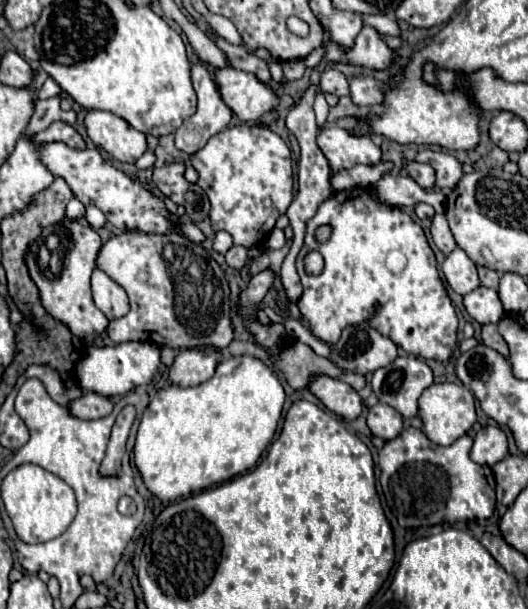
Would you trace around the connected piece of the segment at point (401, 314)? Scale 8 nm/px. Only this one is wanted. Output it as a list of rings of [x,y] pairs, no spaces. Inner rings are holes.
[[[356,187],[339,198],[332,195],[319,206],[317,214],[307,222],[305,244],[297,256],[297,270],[303,288],[307,288],[297,302],[299,310],[309,322],[311,332],[323,342],[335,344],[345,326],[369,320],[379,334],[391,338],[409,354],[433,358],[443,364],[455,354],[459,320],[439,278],[433,250],[421,226],[403,210],[377,202],[369,189]],[[321,224],[333,226],[327,244],[317,244],[313,238]],[[313,250],[321,252],[325,260],[317,276],[307,274],[303,262]],[[389,254],[393,254],[391,268],[387,264]],[[401,258],[403,262],[407,260],[407,264],[401,274],[395,274],[393,270]],[[375,302],[379,302],[381,308],[371,316]]]

